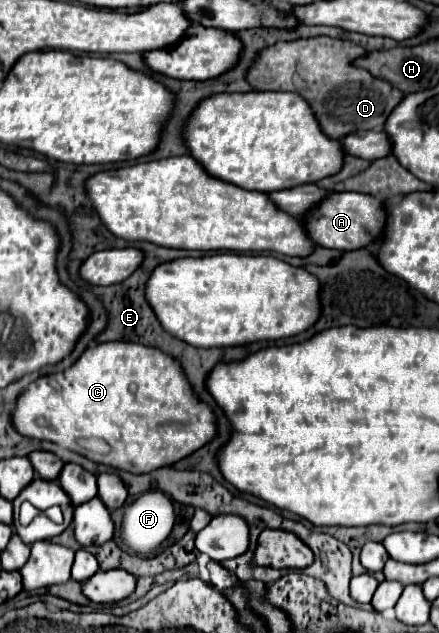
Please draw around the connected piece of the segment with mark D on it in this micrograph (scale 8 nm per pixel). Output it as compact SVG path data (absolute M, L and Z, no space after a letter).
M330 36L276 42L258 52L254 64L248 68L246 82L254 90L300 92L328 138L342 138L356 130L380 130L404 94L388 86L388 82L370 76L368 70L350 64L362 54L366 54L362 46Z

